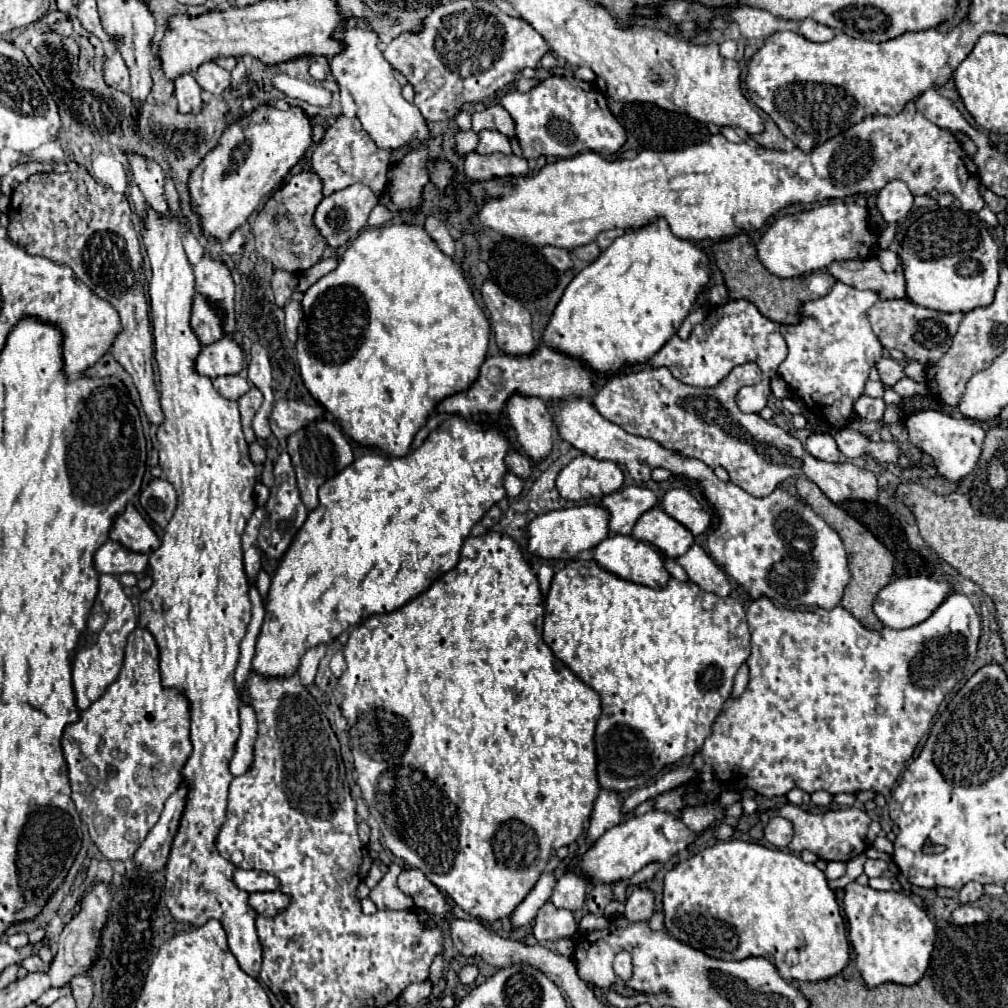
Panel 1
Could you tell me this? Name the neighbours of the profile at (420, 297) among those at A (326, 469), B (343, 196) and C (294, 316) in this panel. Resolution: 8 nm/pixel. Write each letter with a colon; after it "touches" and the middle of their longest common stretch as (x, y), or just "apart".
A: touches (341, 429)
B: touches (359, 232)
C: touches (300, 322)

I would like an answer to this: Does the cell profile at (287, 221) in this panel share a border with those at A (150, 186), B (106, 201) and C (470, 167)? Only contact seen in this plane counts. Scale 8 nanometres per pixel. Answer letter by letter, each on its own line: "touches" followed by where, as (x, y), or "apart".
A: apart
B: apart
C: apart

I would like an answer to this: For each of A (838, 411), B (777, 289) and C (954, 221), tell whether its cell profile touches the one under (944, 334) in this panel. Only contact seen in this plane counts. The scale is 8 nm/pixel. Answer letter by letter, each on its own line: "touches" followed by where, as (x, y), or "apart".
A: touches (872, 328)
B: apart
C: touches (933, 309)

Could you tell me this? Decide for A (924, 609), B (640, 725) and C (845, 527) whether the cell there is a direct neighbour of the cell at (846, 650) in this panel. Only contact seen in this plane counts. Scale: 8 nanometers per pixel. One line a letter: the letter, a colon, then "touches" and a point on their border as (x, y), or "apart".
A: touches (921, 621)
B: touches (711, 730)
C: touches (858, 619)

